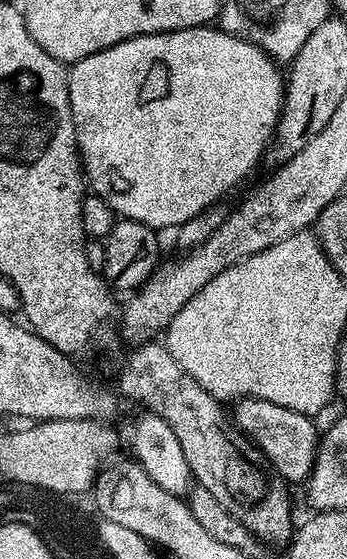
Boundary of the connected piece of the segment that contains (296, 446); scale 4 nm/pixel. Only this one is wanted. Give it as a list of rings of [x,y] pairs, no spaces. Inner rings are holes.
[[[241,397],[234,402],[233,420],[235,428],[240,429],[258,447],[265,456],[267,462],[275,468],[276,473],[288,483],[306,482],[307,476],[311,474],[311,469],[315,466],[315,453],[319,450],[320,430],[315,430],[315,425],[310,416],[306,413],[298,413],[289,407],[281,407],[281,403],[269,403],[265,399],[256,397]]]

